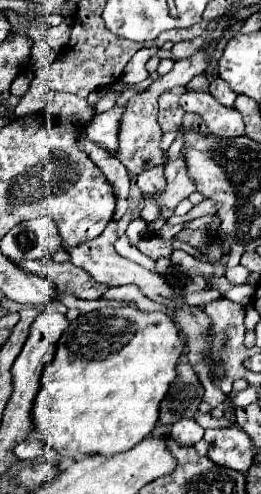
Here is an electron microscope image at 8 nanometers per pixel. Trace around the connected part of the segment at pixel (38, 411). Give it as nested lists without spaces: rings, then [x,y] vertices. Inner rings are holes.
[[[124,304],[116,308],[106,306],[78,316],[62,332],[54,360],[44,368],[32,410],[36,432],[46,440],[50,450],[68,458],[80,458],[86,454],[110,456],[134,448],[154,430],[160,402],[178,376],[176,364],[182,356],[182,334],[174,320],[164,312],[144,312],[132,304]]]

